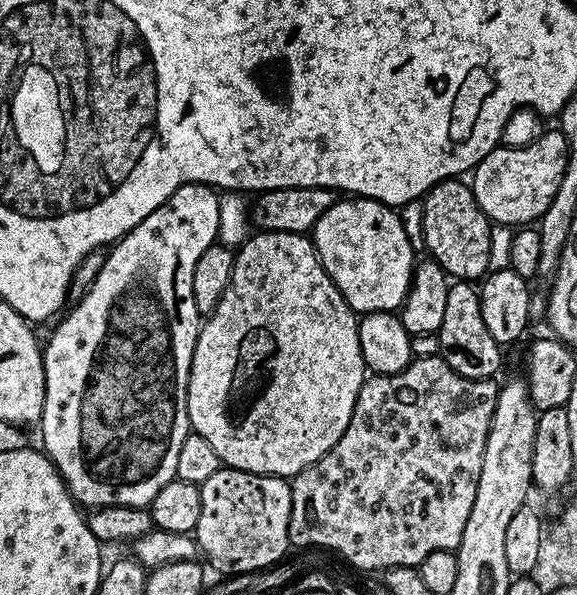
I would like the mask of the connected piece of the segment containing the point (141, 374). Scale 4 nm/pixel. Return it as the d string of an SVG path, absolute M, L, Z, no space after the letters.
M190 182L178 186L137 228L119 239L110 247L107 259L99 270L99 275L91 282L87 295L71 310L71 315L51 334L51 339L42 347L43 371L45 372L45 400L43 401L42 449L53 465L59 469L63 483L76 503L83 508L100 506L141 506L150 507L153 496L165 488L165 484L175 481L177 472L177 455L181 453L181 443L189 433L187 421L187 385L195 345L199 339L201 315L197 312L197 304L193 304L193 268L197 268L197 260L205 248L216 245L219 236L219 194L214 189L200 182Z

